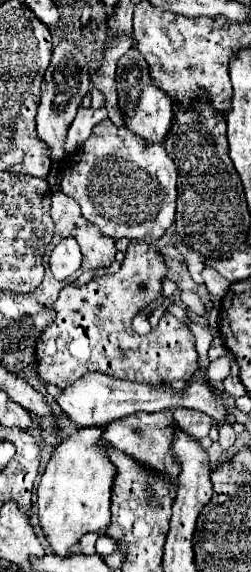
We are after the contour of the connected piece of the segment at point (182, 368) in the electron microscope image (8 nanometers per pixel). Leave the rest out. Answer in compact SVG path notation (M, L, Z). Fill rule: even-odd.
M131 243L125 251L125 259L121 263L119 273L107 275L107 277L95 277L83 287L67 285L59 299L55 301L55 321L43 331L43 337L39 339L37 349L37 369L45 383L55 383L61 389L71 385L71 381L83 377L85 373L105 373L115 379L127 379L133 383L171 383L175 379L189 381L197 371L197 351L195 351L195 339L191 331L175 319L171 313L163 313L159 319L159 325L151 329L147 335L139 335L133 331L131 321L139 313L139 309L145 309L149 301L155 301L161 297L161 277L167 275L167 265L163 263L161 253L157 253L147 243Z

